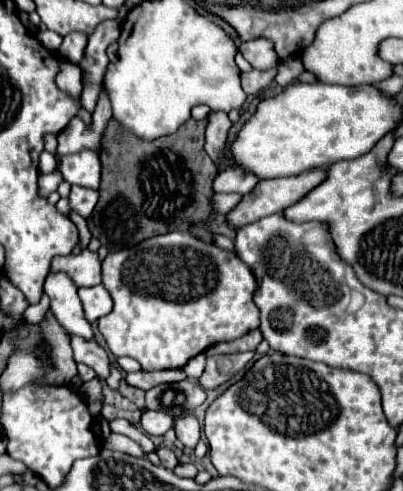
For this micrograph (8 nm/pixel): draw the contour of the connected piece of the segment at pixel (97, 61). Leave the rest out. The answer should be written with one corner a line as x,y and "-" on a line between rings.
105,20
98,25
98,28
89,35
88,43
84,51
84,58
80,62
82,68
82,106
88,112
94,112
102,78
108,66
108,56
106,50
110,44
115,42
121,33
120,25
114,20

